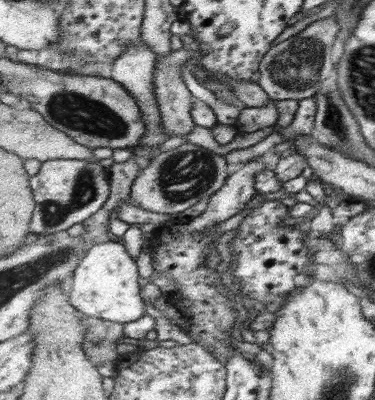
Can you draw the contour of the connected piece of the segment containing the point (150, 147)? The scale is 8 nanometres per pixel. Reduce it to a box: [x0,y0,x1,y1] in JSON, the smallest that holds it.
[108,40,169,170]

